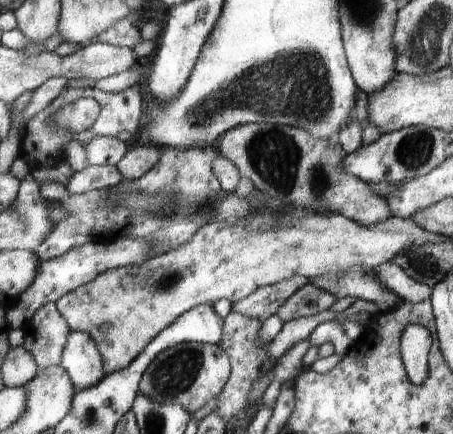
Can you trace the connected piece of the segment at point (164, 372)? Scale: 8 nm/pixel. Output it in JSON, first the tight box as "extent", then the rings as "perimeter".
{"extent":[140,342,230,416],"perimeter":[[[185,342],[163,350],[146,372],[140,394],[150,396],[158,404],[180,404],[190,416],[222,392],[230,376],[230,362],[217,344]]]}

